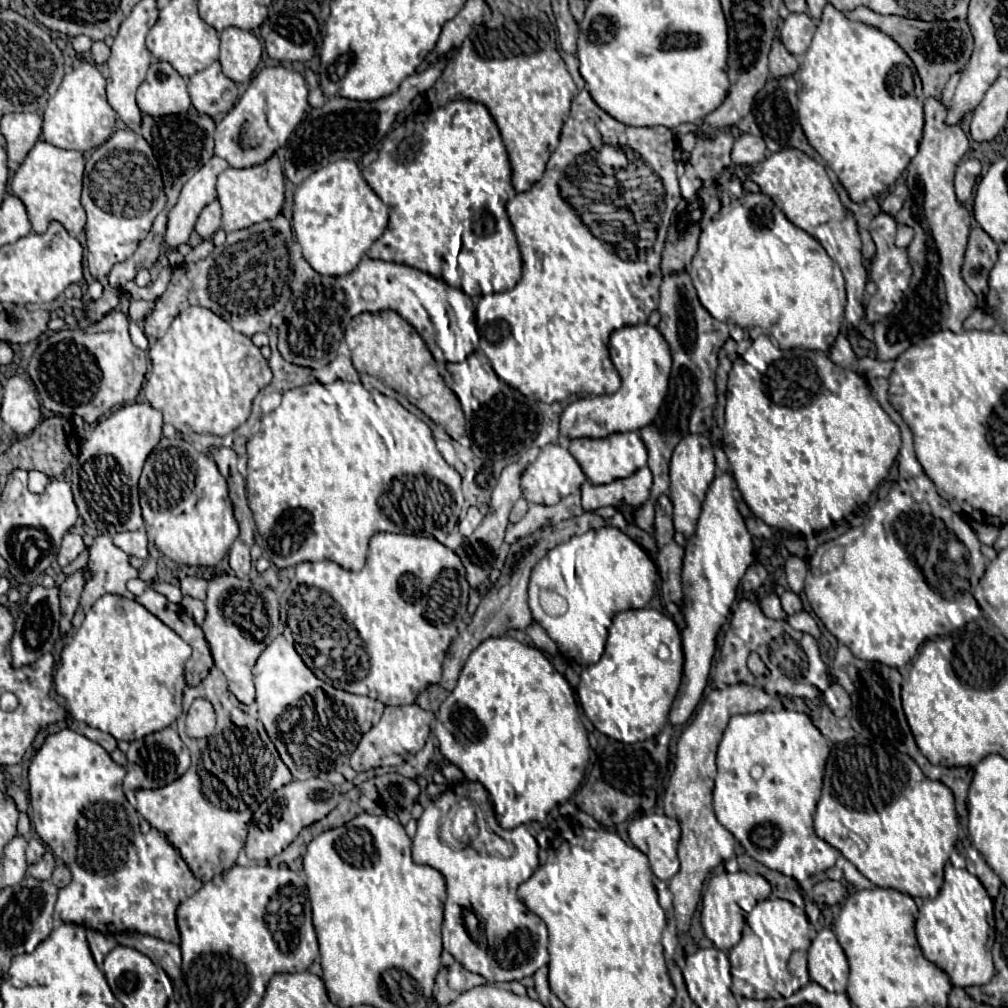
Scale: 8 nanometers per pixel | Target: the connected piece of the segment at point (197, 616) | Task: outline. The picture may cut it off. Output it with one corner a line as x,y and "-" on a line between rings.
183,596
181,600
181,606
187,610
187,614
195,620
195,624
201,624
203,618
205,618
205,604
201,600
195,600
195,598
189,598
189,596

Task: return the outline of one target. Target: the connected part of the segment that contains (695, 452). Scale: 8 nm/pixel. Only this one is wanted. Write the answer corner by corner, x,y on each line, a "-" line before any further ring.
687,434
673,450
669,474
671,474
669,498
671,498
673,508
675,508
673,510
675,530
683,532
689,538
691,532
695,532
695,524
699,520
701,504
703,504
705,494
707,494
707,490
709,490
709,486
715,478
715,458
713,458
713,444
711,444
709,436
705,436
705,434

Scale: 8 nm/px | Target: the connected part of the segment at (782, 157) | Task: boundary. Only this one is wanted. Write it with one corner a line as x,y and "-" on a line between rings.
795,148
779,150
777,154
771,154
765,162
759,162
751,168
749,178
761,188
763,194
767,194
781,210
783,214
801,230
805,230
809,236
813,236
821,246
827,250
831,260
839,264
845,284
847,284
847,306
845,306
845,328
853,330
859,326
861,318
865,316
863,308
863,294
867,284
867,270
863,266
863,254
861,254
861,240
857,232
857,220
853,212
849,212
835,192
825,168
811,160
809,156
803,156
803,152

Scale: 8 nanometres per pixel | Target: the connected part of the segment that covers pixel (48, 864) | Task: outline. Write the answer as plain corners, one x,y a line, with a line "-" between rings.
47,852
43,856
43,860
39,864
33,864
27,868
27,872
37,878
37,880
49,880
51,874
53,874
53,868
55,868
55,856
51,852

